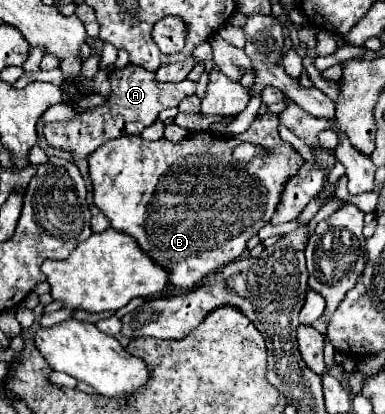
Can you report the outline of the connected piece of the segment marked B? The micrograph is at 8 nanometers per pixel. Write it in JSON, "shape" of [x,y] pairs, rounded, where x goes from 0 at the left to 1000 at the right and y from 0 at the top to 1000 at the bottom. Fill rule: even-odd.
{"shape":[[[706,273],[665,283],[639,321],[597,336],[545,326],[540,316],[494,321],[462,345],[442,345],[431,336],[374,341],[358,326],[343,326],[281,341],[270,355],[229,374],[234,432],[244,442],[244,495],[286,529],[291,553],[343,572],[405,640],[436,655],[436,684],[462,703],[494,703],[530,669],[561,659],[571,645],[629,616],[644,577],[701,534],[717,486],[727,486],[738,432],[758,428],[758,418],[779,408],[779,389],[779,370],[727,336],[722,278]],[[634,341],[686,350],[691,360],[706,360],[706,370],[649,394],[618,394],[603,384],[603,360]]]}

